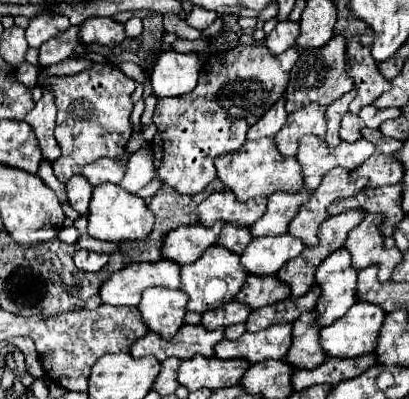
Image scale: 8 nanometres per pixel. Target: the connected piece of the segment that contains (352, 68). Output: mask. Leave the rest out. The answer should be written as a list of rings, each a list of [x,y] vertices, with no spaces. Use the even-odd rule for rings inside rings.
[[[354,38],[346,46],[346,70],[354,78],[356,88],[360,90],[350,104],[352,114],[358,114],[362,106],[372,104],[380,94],[392,88],[392,84],[382,78],[378,62],[370,54],[370,46],[354,42]]]

